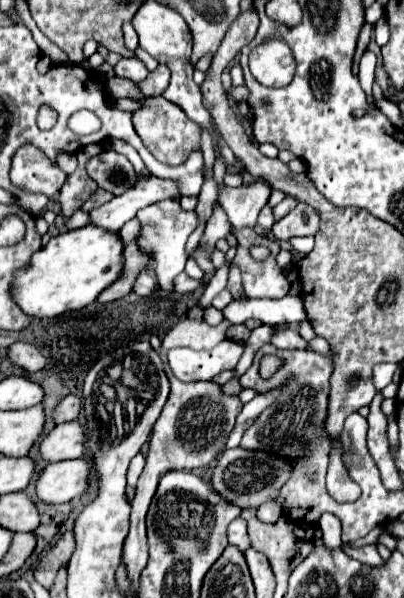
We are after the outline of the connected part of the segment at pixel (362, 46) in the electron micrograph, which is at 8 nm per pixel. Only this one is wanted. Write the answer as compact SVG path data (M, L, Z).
M365 22L360 32L359 38L357 40L357 46L356 46L355 54L353 57L353 64L352 64L352 72L355 75L357 75L359 72L360 59L363 56L363 52L367 50L368 44L371 40L372 28L373 26Z

